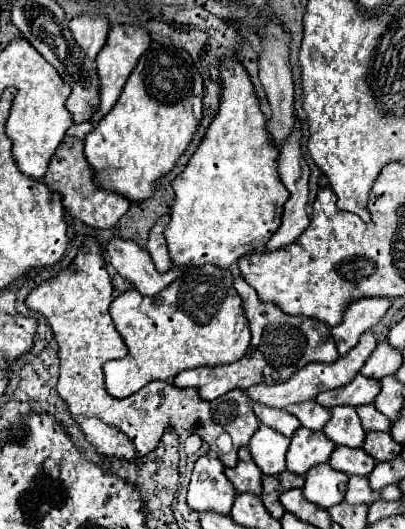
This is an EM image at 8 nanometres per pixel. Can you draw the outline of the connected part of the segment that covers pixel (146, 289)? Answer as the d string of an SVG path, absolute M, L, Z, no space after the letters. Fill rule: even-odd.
M111 238L107 244L107 256L111 266L129 280L143 296L155 296L165 286L169 286L179 274L179 268L171 268L165 274L157 272L153 266L153 260L149 258L149 252L141 246L137 246L133 240L125 238Z

